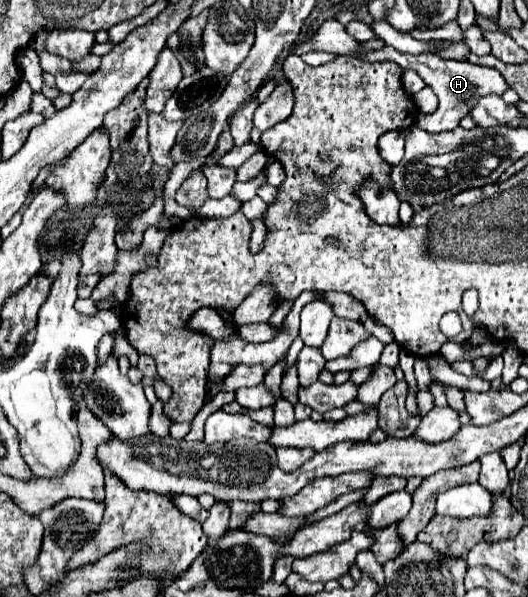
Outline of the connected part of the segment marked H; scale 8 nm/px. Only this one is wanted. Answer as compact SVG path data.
M385 46L381 50L361 54L361 58L373 60L373 62L377 62L377 60L393 60L401 68L411 68L411 70L415 70L423 78L423 82L439 98L439 107L434 113L427 115L419 113L415 120L417 127L429 133L449 131L457 128L459 120L467 112L471 112L471 108L475 104L475 98L481 98L481 96L487 96L487 94L503 94L509 88L509 84L505 82L501 72L495 70L495 68L475 66L475 64L467 64L467 62L459 62L459 60L443 60L443 58L437 58L435 54L401 54L395 48Z

